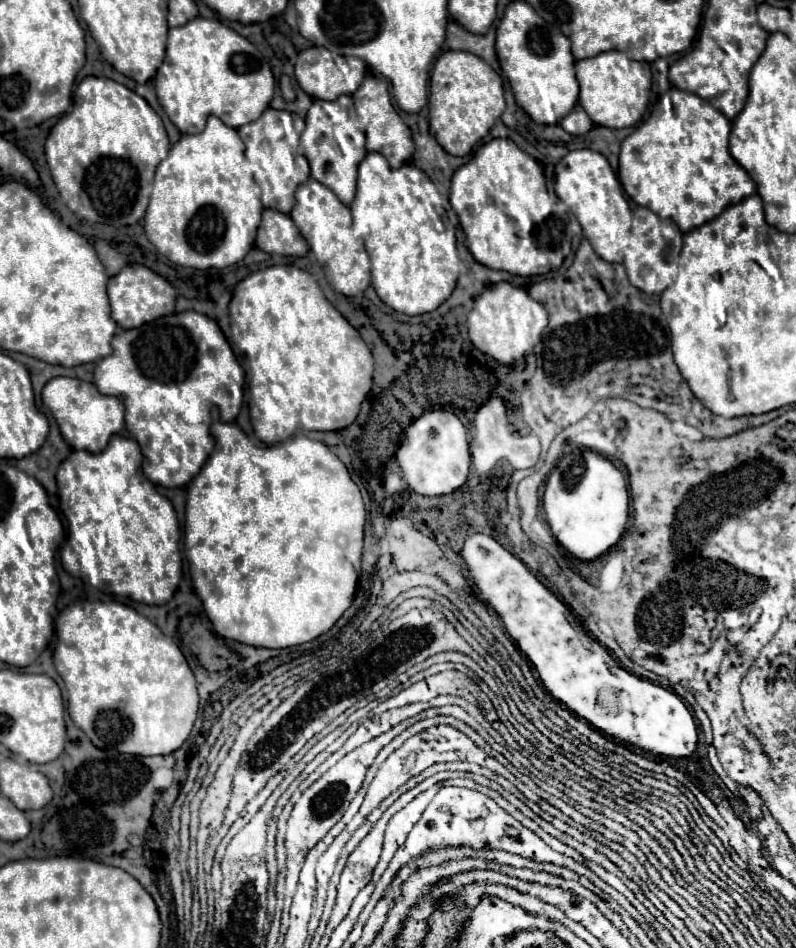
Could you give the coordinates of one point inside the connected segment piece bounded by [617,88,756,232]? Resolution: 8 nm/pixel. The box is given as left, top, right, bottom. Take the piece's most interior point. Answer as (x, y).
(687, 175)

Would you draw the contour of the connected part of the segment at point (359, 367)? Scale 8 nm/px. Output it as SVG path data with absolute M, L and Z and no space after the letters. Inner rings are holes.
M290 264L270 266L250 274L234 288L230 325L230 339L238 352L236 358L245 372L250 420L262 442L282 442L298 426L302 430L342 430L356 420L360 404L372 388L374 358L358 330L324 298L312 274Z

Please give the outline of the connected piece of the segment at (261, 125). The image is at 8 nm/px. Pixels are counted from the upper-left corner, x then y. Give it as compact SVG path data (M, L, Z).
M268 108L262 114L262 118L254 120L246 126L240 126L238 134L240 134L242 142L246 144L246 160L252 164L254 180L262 190L264 208L272 208L272 210L288 214L294 206L294 190L300 182L306 180L306 174L302 174L298 170L298 166L294 164L294 152L288 146L288 142L284 140L284 130L278 120L278 110Z

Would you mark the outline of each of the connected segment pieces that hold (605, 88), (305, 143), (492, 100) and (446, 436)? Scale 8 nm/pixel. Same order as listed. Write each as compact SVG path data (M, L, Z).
M610 50L594 58L578 60L576 78L580 82L580 106L594 124L606 128L626 128L638 124L647 111L652 84L648 62L636 62L618 50Z
M342 95L340 98L332 100L332 102L314 99L312 108L308 110L308 116L305 117L306 130L300 136L300 146L302 146L304 156L310 162L312 178L318 180L318 182L322 182L324 186L330 186L330 190L334 190L334 194L338 194L338 198L342 198L342 202L346 202L346 206L348 206L352 202L354 190L356 190L358 164L362 162L362 158L368 153L368 150L366 150L364 124L358 122L358 114L354 110L352 95Z
M444 50L429 84L430 134L452 156L466 156L490 132L506 108L504 82L482 58L462 50Z
M428 410L404 430L404 440L396 452L396 460L402 468L402 476L408 486L422 496L444 496L458 490L470 468L470 450L466 428L454 412Z

